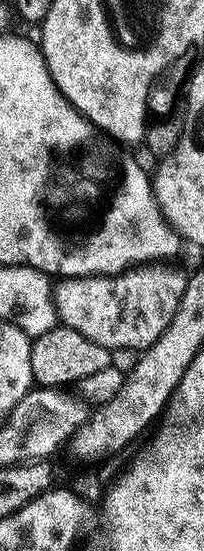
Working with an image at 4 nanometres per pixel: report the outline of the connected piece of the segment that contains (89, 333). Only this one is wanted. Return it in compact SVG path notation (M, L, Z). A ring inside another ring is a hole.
M149 261L144 265L130 266L128 270L131 273L131 279L125 279L127 295L121 293L121 297L117 297L117 295L85 295L85 301L81 301L81 282L76 277L58 278L51 287L57 318L64 326L75 329L75 333L83 333L83 337L87 337L87 341L95 341L95 345L108 347L114 353L120 353L120 351L140 353L146 347L150 347L165 332L171 317L175 317L175 313L179 309L179 301L185 292L186 272L181 272L177 267L168 267L169 265L165 261Z

